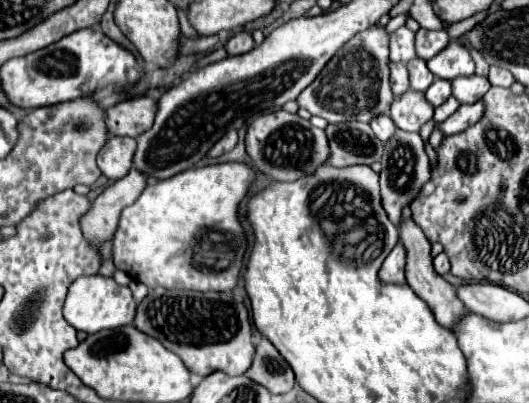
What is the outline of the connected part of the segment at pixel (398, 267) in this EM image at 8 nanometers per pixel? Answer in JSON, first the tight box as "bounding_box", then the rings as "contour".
{"bounding_box":[378,245,406,285],"contour":[[[396,245],[392,249],[392,253],[386,257],[386,261],[382,263],[378,277],[382,283],[396,283],[396,285],[404,285],[404,265],[406,265],[406,251],[404,247]]]}

